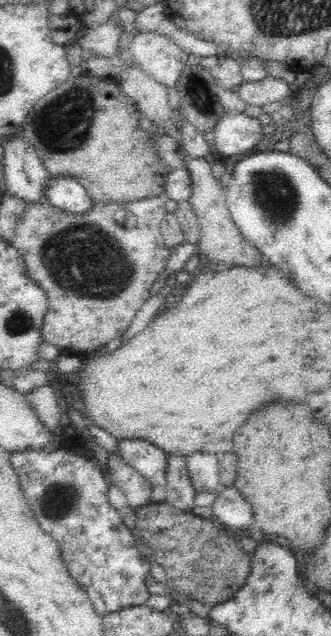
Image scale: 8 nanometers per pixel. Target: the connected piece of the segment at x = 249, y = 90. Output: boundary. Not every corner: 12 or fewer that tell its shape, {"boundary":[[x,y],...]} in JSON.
{"boundary":[[268,76],[234,92],[247,106],[285,101],[289,84]]}

